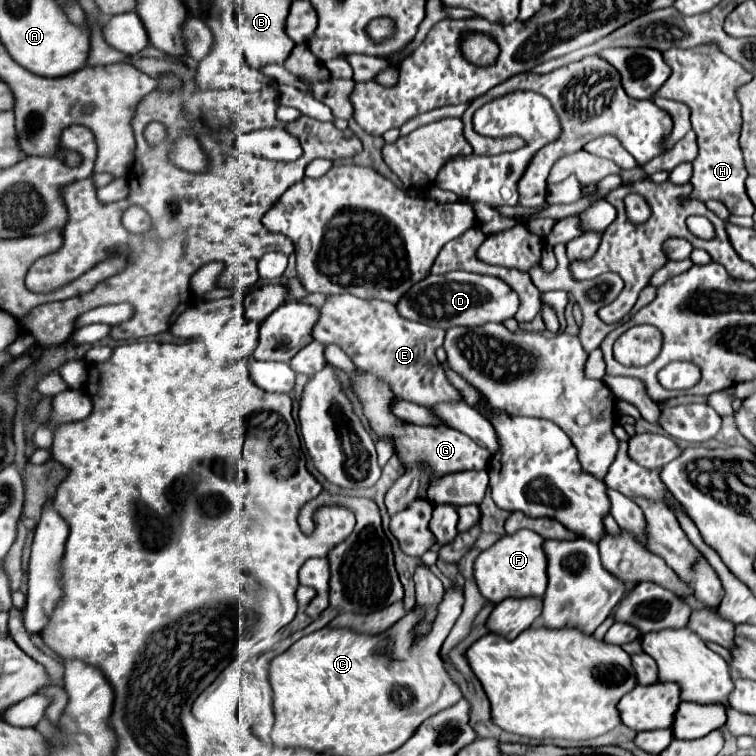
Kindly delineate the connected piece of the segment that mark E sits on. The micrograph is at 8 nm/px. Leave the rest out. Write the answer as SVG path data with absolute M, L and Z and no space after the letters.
M351 294L329 296L321 308L321 318L313 328L313 338L323 344L337 344L359 368L381 376L397 398L427 408L461 398L453 384L449 384L443 366L435 358L435 350L443 344L445 330L405 320L399 316L397 304L363 300Z

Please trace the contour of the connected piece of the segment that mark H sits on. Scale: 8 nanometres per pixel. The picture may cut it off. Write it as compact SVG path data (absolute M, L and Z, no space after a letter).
M699 44L687 50L671 48L663 52L663 58L671 66L673 74L657 92L657 96L687 104L695 122L699 156L693 160L693 198L701 202L713 198L723 202L731 214L753 216L755 206L745 192L747 172L739 148L741 104L735 94L739 86L753 80L753 74L723 54L717 44Z

